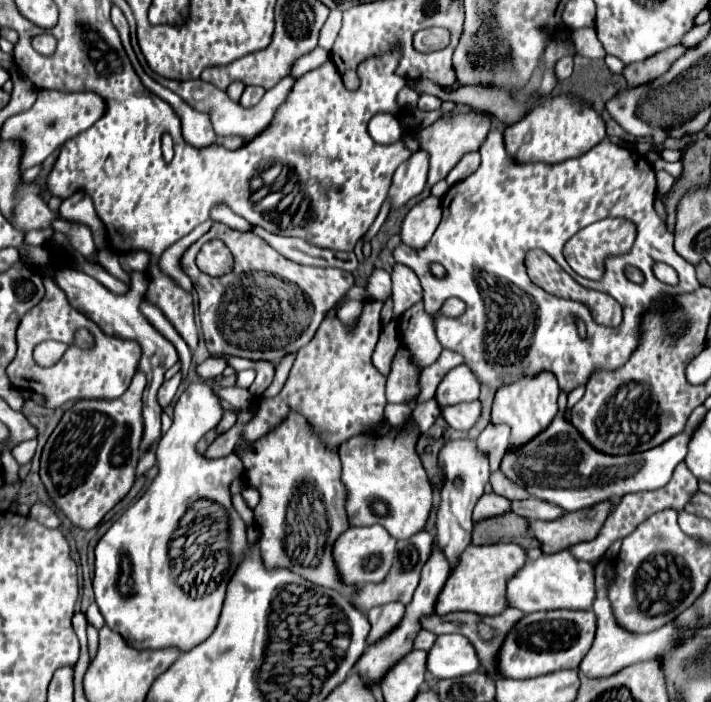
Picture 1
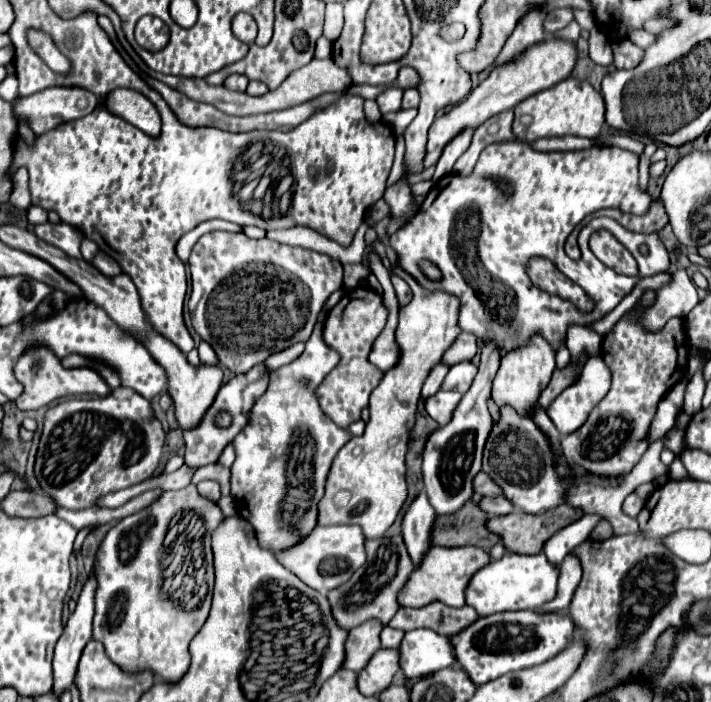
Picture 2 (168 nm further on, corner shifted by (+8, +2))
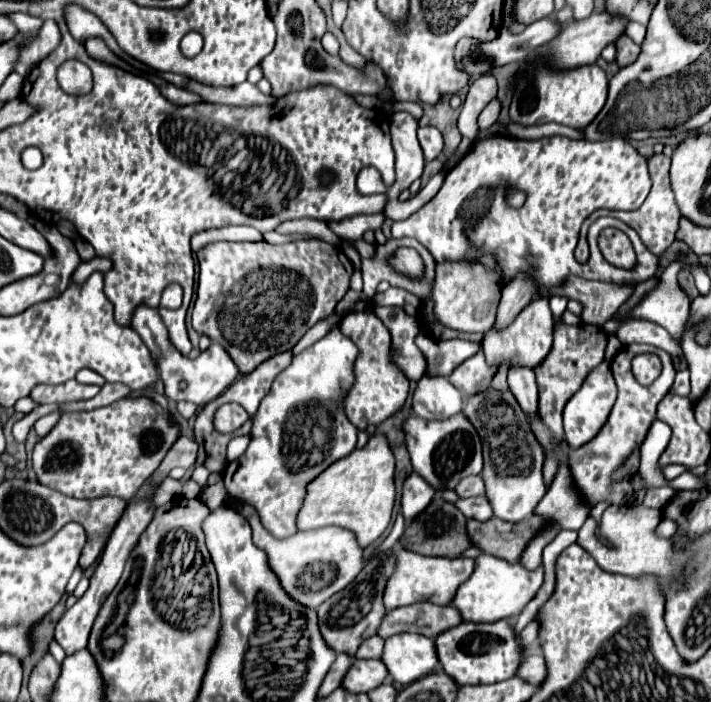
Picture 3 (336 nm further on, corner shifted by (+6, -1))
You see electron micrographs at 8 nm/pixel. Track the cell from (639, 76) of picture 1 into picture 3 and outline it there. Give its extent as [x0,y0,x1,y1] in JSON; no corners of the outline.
[616,35,640,67]

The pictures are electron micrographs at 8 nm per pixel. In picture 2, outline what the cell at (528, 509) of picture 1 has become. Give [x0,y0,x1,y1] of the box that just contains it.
[478,496,514,516]

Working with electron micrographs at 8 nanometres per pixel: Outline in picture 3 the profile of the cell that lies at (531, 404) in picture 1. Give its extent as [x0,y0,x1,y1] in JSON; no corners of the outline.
[484,299,554,369]

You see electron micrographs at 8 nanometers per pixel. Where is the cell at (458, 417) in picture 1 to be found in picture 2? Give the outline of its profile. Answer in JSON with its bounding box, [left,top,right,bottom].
[425,389,462,426]

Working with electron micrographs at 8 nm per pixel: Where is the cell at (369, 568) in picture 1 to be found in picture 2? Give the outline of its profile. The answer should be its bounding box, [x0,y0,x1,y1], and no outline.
[276,526,366,594]

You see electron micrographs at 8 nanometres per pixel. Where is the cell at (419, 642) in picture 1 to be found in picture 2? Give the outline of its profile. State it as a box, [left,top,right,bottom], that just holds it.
[380,626,404,648]

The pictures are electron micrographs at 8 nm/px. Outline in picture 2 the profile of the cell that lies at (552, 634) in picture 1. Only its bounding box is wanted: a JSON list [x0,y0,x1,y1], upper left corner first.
[452,610,574,686]

